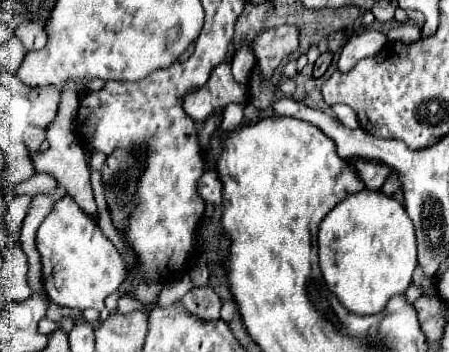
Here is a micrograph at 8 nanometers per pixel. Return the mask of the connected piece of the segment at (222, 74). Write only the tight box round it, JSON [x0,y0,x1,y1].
[183,64,249,122]

